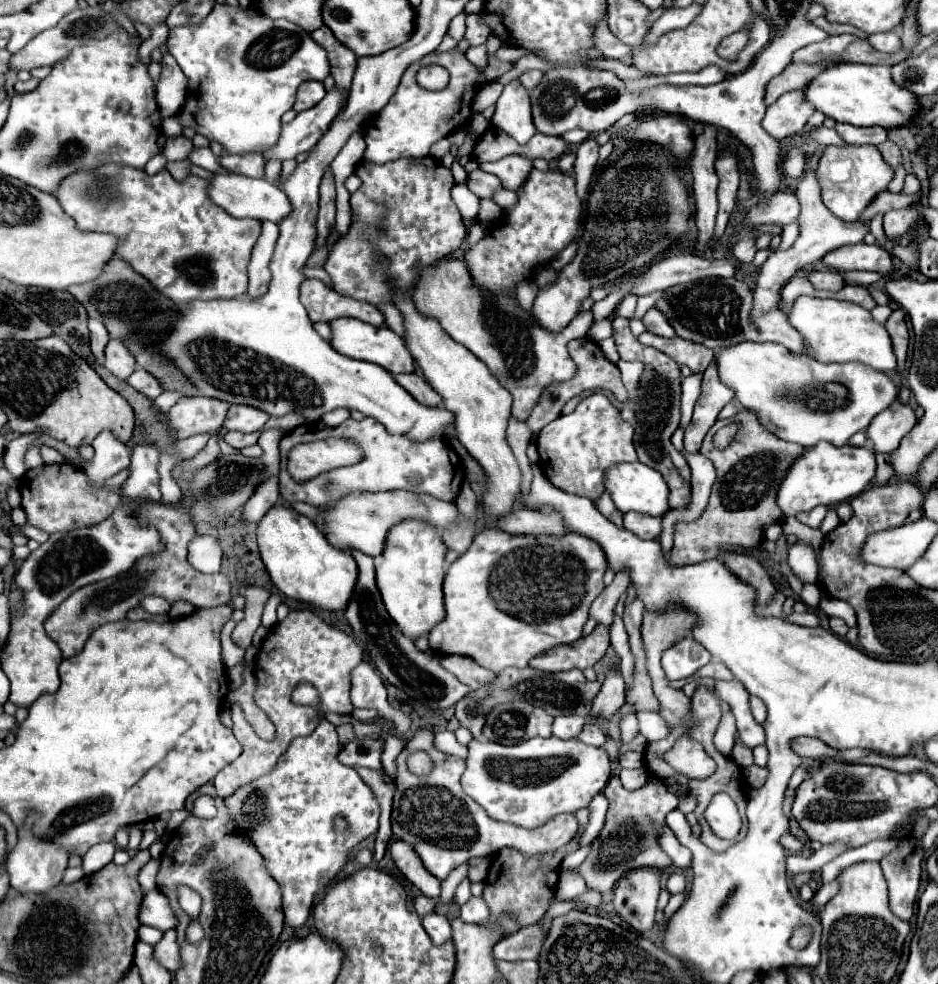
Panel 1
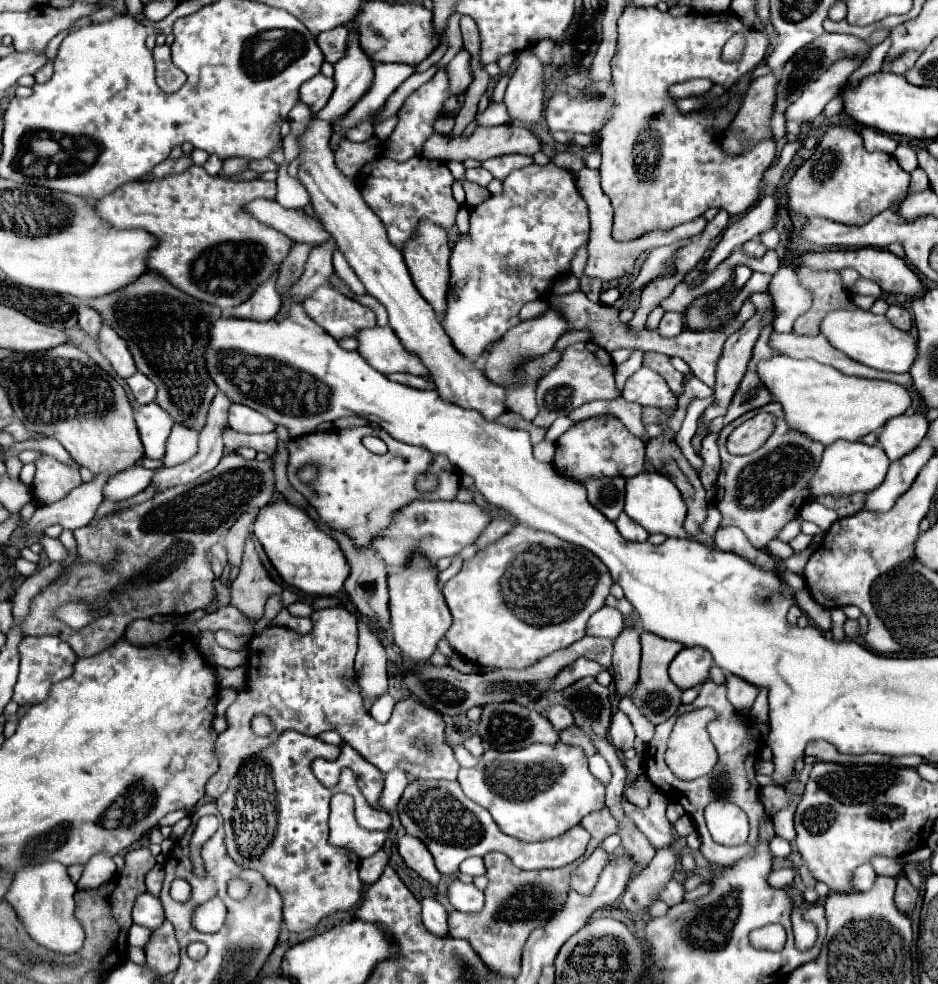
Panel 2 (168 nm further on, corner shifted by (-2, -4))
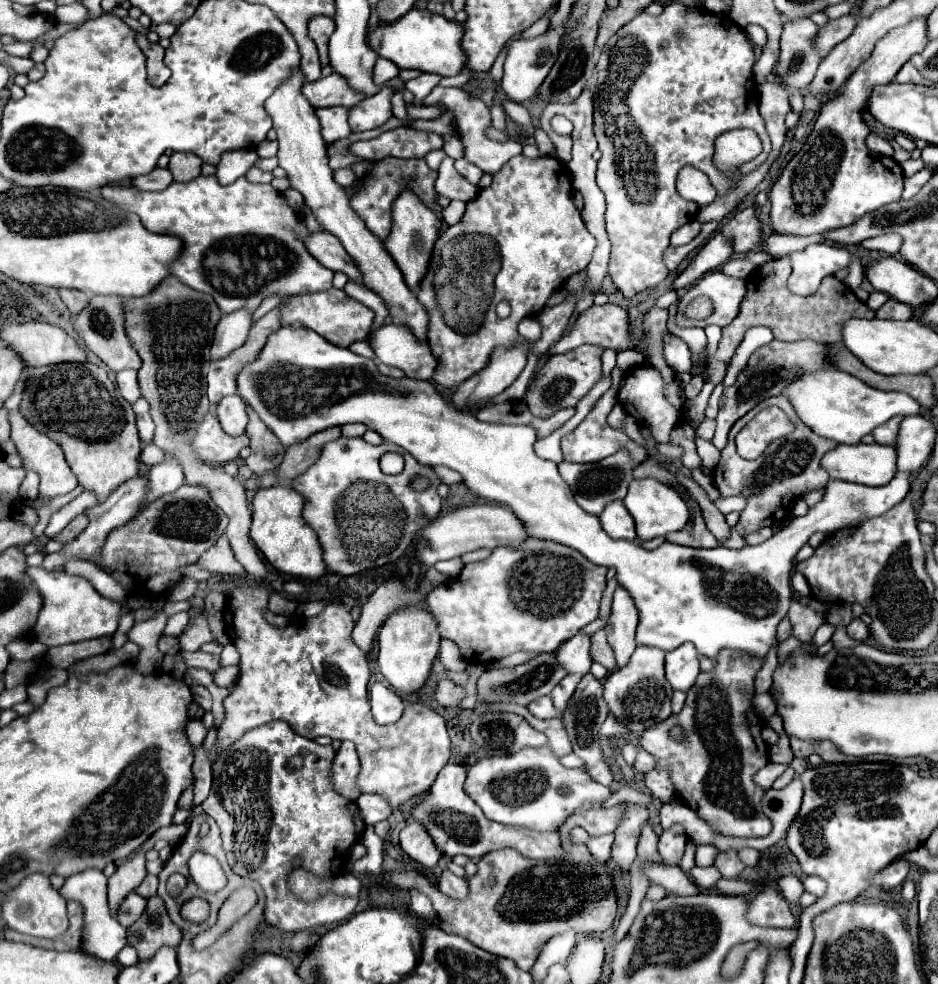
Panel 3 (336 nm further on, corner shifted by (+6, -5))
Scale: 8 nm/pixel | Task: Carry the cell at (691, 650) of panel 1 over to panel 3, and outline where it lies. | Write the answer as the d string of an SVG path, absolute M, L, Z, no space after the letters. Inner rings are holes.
M682 644L666 654L666 680L674 690L690 690L698 674L698 652L692 644Z

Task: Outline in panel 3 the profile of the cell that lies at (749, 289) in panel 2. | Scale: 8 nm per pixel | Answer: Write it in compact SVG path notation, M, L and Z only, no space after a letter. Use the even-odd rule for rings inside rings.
M709 325L704 331L707 336L707 355L712 357L722 336L721 328L716 325Z

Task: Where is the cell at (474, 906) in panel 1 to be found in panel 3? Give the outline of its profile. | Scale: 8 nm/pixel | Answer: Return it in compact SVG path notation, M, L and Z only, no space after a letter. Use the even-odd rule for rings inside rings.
M444 868L444 872L442 872L438 888L442 894L446 894L450 898L466 898L468 896L468 884L464 882L464 878L454 876L448 868Z

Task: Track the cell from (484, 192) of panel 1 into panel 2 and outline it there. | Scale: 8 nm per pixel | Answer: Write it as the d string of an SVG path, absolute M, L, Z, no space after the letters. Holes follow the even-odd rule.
M484 167L478 169L466 169L466 179L472 183L478 183L480 187L488 187L488 183L494 179Z

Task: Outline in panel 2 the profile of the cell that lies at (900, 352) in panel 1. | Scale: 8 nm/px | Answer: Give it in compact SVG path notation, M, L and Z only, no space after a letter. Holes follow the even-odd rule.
M892 305L886 313L888 321L894 325L894 327L900 327L902 331L910 331L912 327L912 317L910 317L910 311L904 309L904 307L898 307L898 305Z

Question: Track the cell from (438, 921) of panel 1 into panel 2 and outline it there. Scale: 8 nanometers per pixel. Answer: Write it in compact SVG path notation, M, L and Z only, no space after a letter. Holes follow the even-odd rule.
M422 899L422 923L432 935L436 937L448 937L448 923L446 923L446 909L436 899Z

